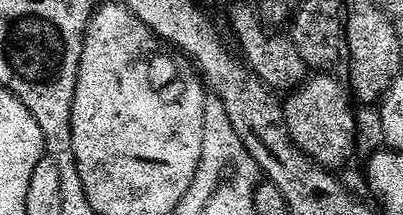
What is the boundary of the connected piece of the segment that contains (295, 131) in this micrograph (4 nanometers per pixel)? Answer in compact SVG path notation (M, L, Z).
M335 74L312 75L306 83L294 89L288 95L291 97L285 100L285 119L287 132L306 156L328 170L339 170L350 161L347 159L351 151L354 153L357 148L355 112L351 108L353 96L348 85L331 75Z

